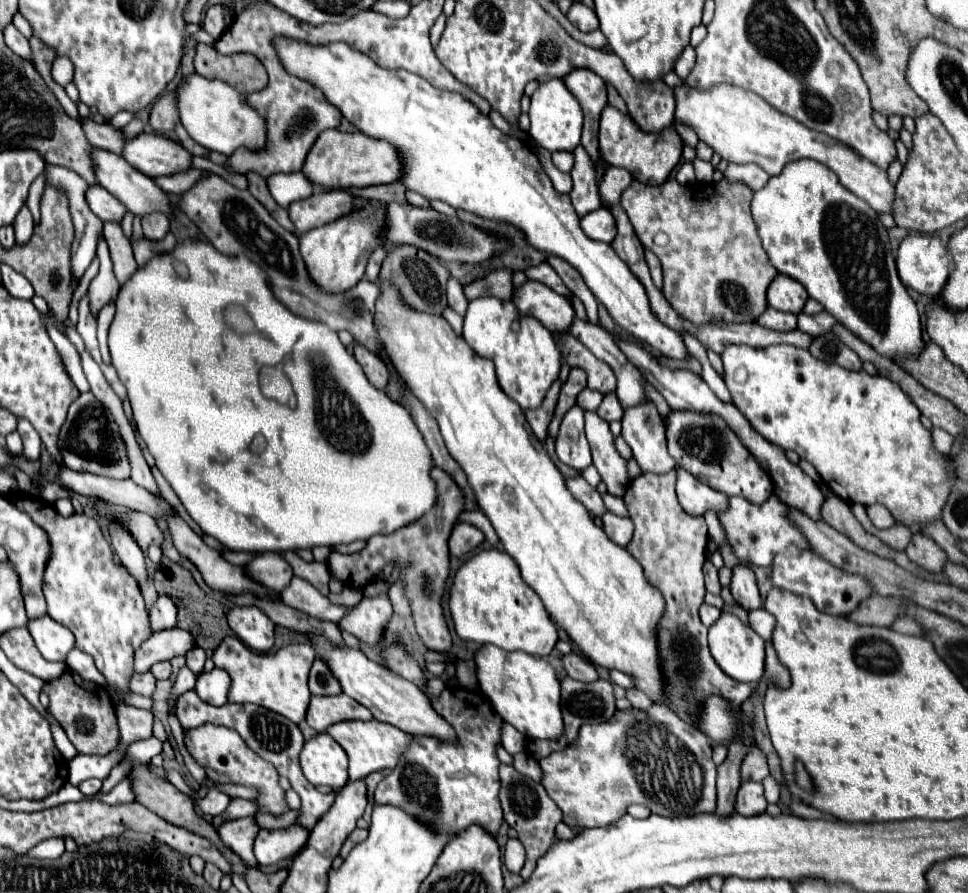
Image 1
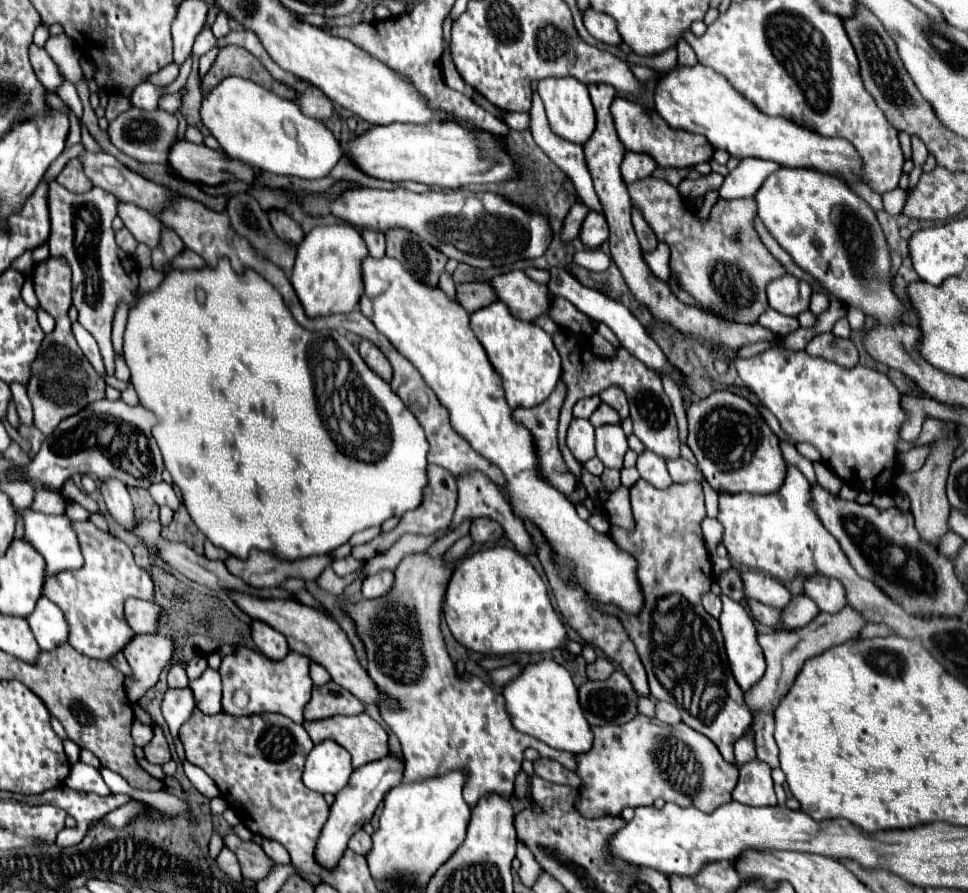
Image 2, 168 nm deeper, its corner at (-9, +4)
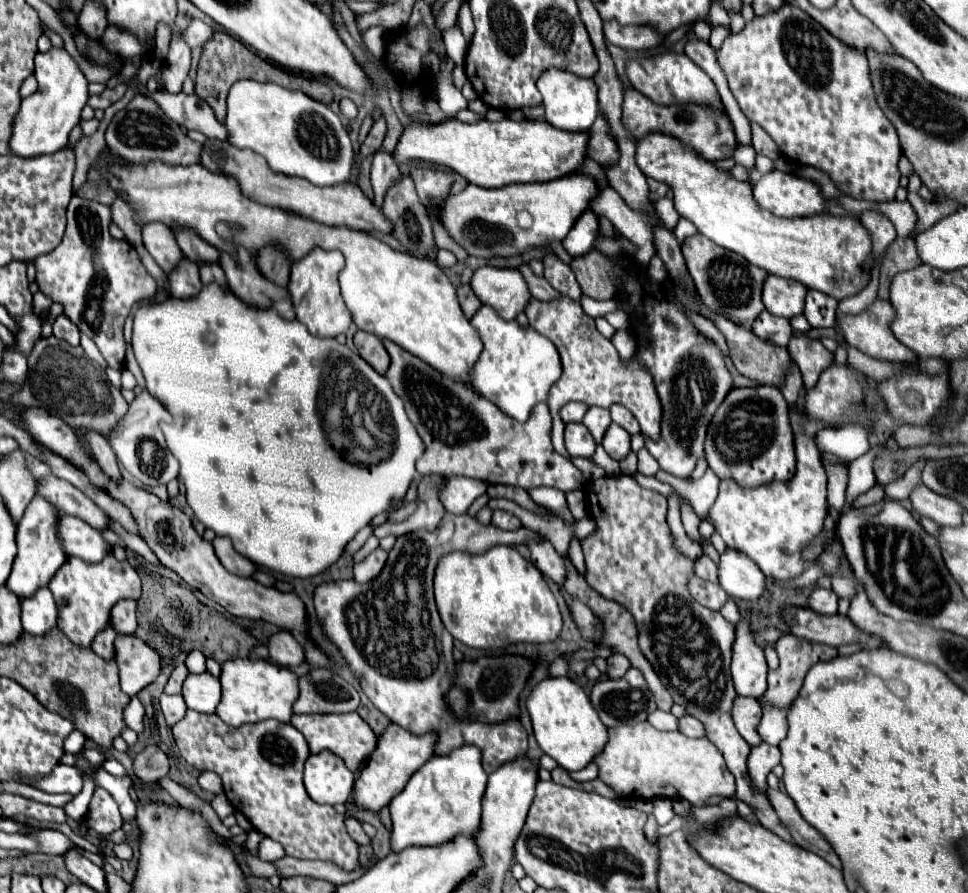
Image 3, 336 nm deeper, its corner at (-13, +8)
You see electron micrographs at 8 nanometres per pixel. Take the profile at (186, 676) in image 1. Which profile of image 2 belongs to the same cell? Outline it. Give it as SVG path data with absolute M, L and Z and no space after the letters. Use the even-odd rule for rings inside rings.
M190 688L166 690L162 700L162 716L174 740L178 736L178 728L190 718L192 710L194 710L194 696L190 696Z

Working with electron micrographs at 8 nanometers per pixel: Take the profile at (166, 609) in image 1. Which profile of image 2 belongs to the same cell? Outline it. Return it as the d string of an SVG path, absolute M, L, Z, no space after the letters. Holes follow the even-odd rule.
M128 598L124 602L124 618L134 634L154 634L160 616L160 606L148 600Z

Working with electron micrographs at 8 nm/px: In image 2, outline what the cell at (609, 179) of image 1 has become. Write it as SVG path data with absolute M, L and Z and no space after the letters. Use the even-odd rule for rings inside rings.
M626 152L622 162L622 178L626 184L632 184L636 180L652 176L652 172L658 168L656 160L650 154L644 152Z

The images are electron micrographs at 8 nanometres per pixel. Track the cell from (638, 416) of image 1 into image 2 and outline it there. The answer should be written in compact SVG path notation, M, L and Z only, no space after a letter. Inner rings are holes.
M560 328L554 336L554 346L562 358L562 382L566 386L566 398L564 404L560 408L558 423L558 446L562 452L562 458L566 460L568 470L576 476L576 480L582 480L582 464L576 462L570 454L570 450L566 448L566 430L570 426L570 414L572 414L572 406L580 400L580 398L588 398L588 396L596 396L602 390L610 388L610 386L618 386L620 390L624 390L628 404L630 404L630 418L634 424L634 434L642 440L642 444L646 446L646 450L652 450L654 454L662 456L662 458L674 458L680 456L680 440L678 440L678 424L676 424L676 416L670 404L670 398L666 396L660 376L650 370L646 364L642 364L638 358L634 358L628 350L618 348L616 354L612 358L602 358L598 354L594 354L592 350L592 342L590 336L584 334L574 334L570 330Z

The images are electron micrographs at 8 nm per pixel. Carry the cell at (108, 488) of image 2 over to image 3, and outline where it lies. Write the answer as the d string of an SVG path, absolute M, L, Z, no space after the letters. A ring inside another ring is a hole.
M90 432L90 436L86 438L96 462L100 464L100 468L104 470L104 474L114 480L116 484L122 484L122 474L120 474L120 468L118 468L118 462L116 462L116 456L112 452L112 448L108 446L106 438L102 438L98 432Z

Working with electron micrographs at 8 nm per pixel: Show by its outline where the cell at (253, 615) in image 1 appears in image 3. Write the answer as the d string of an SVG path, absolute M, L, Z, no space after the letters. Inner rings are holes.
M276 632L268 638L270 658L280 666L298 666L304 662L304 650L290 632Z

